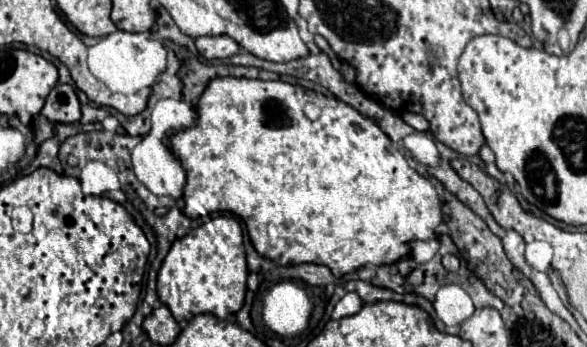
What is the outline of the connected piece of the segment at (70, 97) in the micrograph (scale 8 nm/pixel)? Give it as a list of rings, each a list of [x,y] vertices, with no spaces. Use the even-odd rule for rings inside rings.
[[[58,83],[46,97],[42,115],[52,123],[76,123],[82,117],[80,101],[72,85]]]

